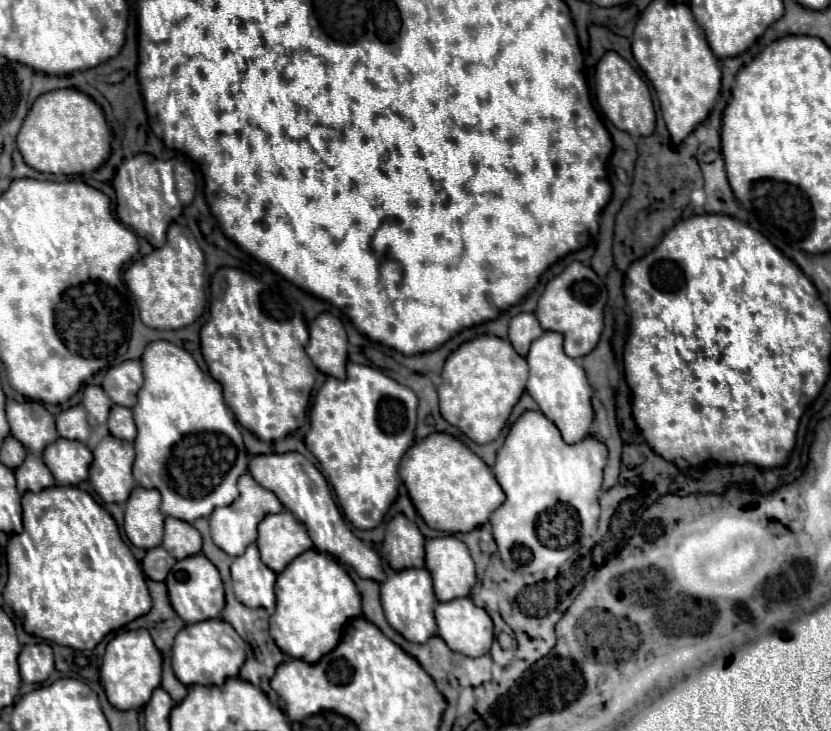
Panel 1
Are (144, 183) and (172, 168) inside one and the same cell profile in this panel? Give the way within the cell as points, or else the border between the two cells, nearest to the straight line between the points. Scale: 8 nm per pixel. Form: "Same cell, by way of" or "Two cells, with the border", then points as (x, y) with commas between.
Same cell, by way of (150, 171)

